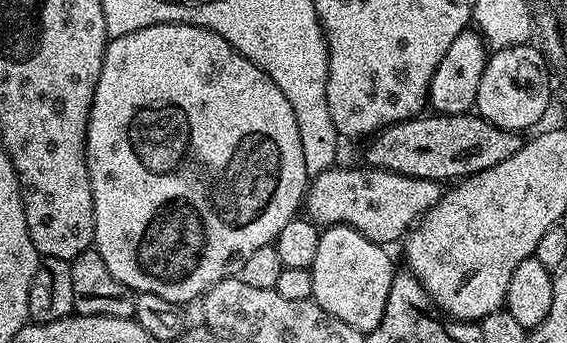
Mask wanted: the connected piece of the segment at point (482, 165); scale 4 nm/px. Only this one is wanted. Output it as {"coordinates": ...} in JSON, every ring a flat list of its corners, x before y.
{"coordinates":[[432,112,429,115,429,118,417,116,405,122,396,122,393,126,385,126,380,133,371,135,366,142,368,147,364,150,363,161,372,168,393,170,399,174,411,174,414,178,429,178,432,182,444,184,447,178,469,178,486,168,494,168,494,164,510,160,510,156,514,156,514,152,518,152,522,145,521,135,517,131,498,128,475,112]]}

